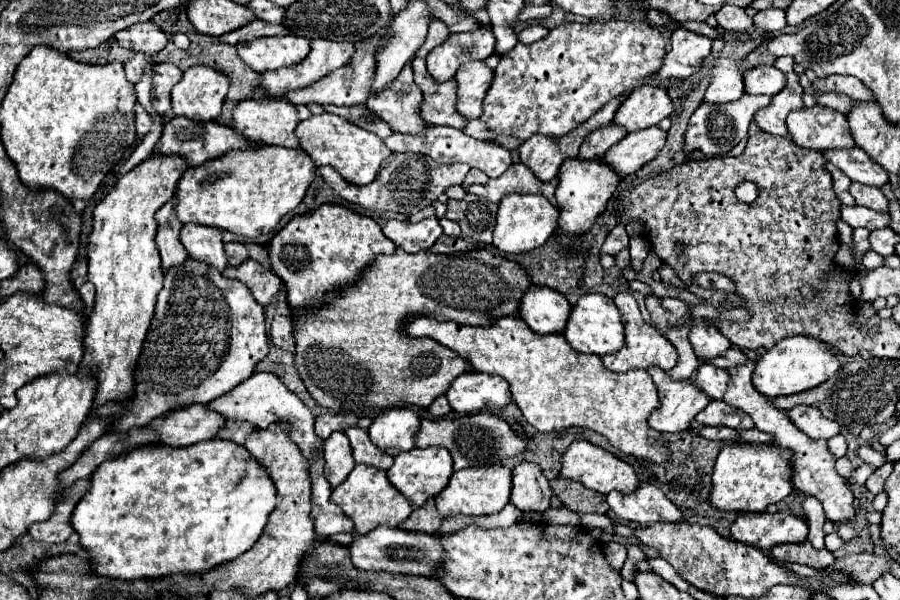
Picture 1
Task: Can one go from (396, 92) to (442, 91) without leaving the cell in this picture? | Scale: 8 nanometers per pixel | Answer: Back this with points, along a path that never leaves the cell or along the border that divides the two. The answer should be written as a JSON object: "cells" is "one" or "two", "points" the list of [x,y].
{"cells":"two","points":[[412,61],[413,77],[423,96],[422,102],[419,103],[419,117],[422,117],[422,120],[427,125]]}

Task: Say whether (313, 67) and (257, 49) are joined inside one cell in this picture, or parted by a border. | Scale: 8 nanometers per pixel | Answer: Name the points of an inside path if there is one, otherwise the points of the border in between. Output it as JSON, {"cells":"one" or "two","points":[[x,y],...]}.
{"cells":"two","points":[[258,73],[279,70],[283,67],[295,66],[300,64],[300,62],[305,61],[311,50],[311,41]]}

